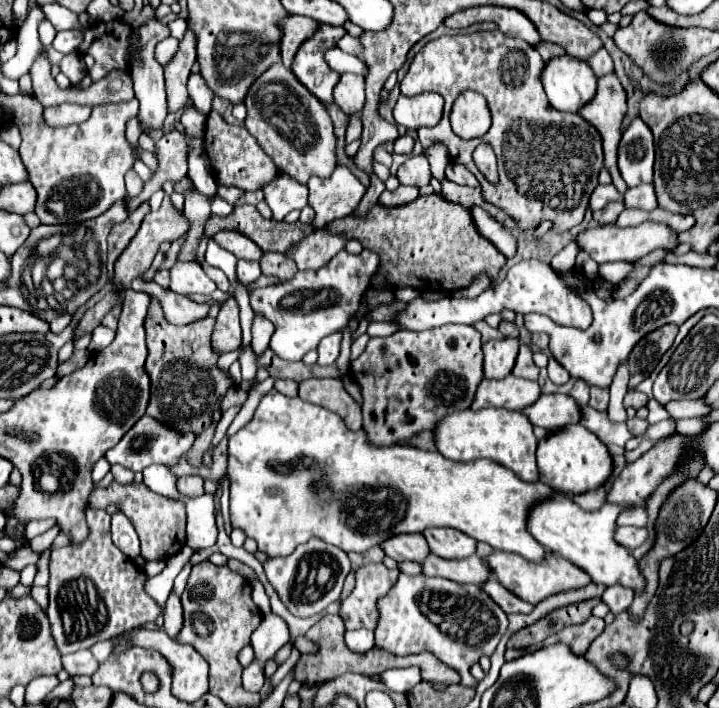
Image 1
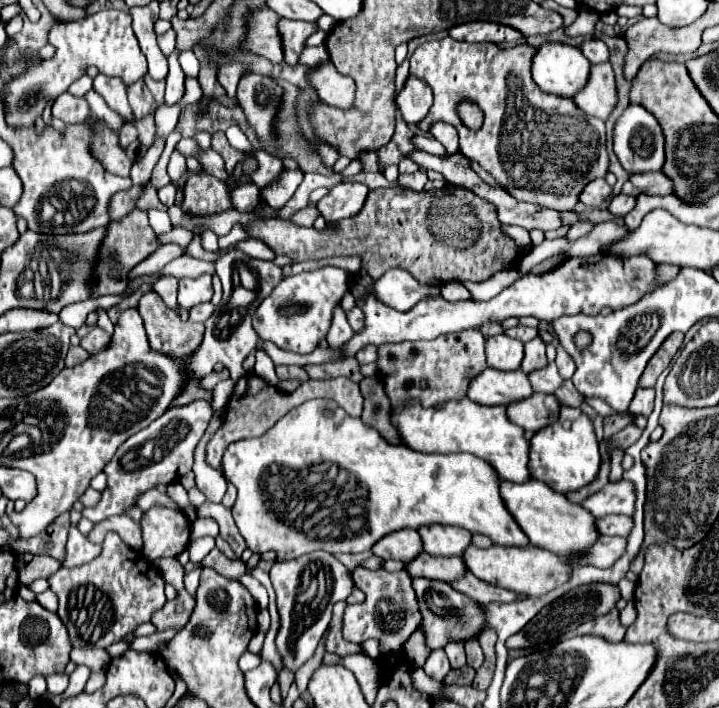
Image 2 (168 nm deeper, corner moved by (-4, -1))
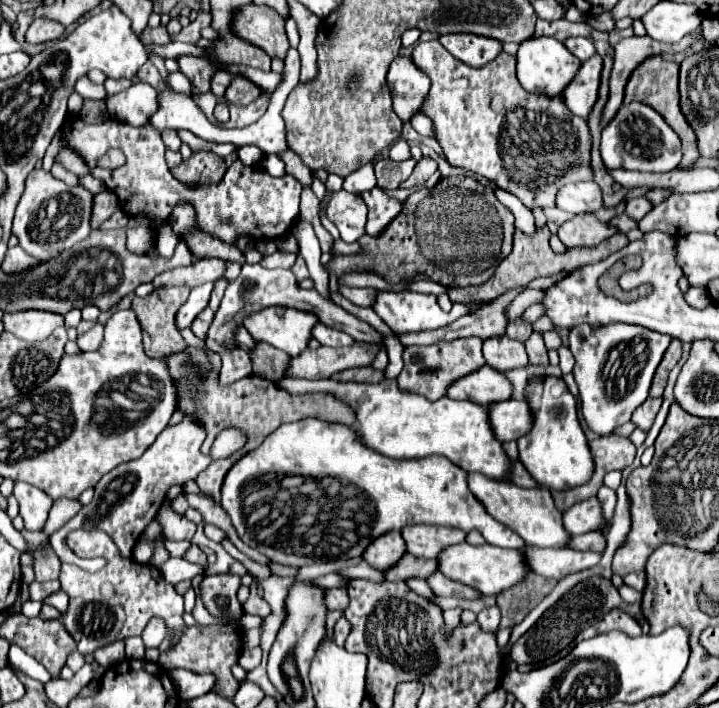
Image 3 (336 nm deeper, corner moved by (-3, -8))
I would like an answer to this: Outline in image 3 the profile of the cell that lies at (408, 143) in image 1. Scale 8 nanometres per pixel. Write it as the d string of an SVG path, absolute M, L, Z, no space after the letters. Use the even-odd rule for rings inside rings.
M580 214L574 216L572 220L564 222L558 230L558 238L568 246L568 248L582 248L582 246L596 246L602 240L610 238L616 234L614 228L608 224L600 222L594 214Z

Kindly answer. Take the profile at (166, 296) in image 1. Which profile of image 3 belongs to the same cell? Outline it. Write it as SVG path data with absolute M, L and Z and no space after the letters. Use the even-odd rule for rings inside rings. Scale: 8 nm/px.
M206 308L204 312L200 312L200 316L196 316L196 320L192 322L192 332L198 336L198 338L206 338L206 332L212 324L212 318L214 318L214 312L210 308Z

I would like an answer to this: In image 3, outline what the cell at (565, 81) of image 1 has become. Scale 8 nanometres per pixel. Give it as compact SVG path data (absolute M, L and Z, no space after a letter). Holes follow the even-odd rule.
M528 38L518 48L518 80L524 90L544 96L560 96L566 90L566 84L576 76L580 60L568 52L568 48L556 38Z

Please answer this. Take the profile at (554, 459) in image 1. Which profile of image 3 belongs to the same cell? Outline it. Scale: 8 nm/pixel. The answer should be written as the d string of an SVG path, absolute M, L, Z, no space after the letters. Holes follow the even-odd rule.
M542 378L528 386L528 404L534 414L534 426L530 434L518 440L522 450L522 464L530 476L548 490L566 490L578 484L586 484L594 472L594 462L588 450L586 434L576 416L576 400L568 392L562 378Z

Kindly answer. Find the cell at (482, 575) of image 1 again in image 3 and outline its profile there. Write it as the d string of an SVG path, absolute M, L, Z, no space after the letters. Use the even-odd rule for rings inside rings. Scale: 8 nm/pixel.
M406 554L394 568L386 570L386 580L390 582L400 582L408 578L422 578L426 580L438 570L436 560L426 560L426 558L416 558L412 554Z

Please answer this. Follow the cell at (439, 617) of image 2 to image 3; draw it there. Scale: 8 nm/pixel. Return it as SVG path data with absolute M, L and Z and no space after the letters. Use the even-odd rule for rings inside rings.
M412 578L412 580L406 580L406 584L410 586L410 590L414 590L418 596L422 596L424 600L430 600L430 602L436 602L436 594L430 590L430 586L426 584L426 580L418 580L418 578Z

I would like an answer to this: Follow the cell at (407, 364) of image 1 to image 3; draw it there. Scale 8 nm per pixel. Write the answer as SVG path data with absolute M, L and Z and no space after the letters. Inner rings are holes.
M458 338L450 342L438 342L432 346L406 346L402 360L404 360L404 368L396 378L400 390L420 394L428 400L438 400L446 396L446 388L450 388L450 384L468 376L470 372L476 372L486 364L482 356L480 338Z

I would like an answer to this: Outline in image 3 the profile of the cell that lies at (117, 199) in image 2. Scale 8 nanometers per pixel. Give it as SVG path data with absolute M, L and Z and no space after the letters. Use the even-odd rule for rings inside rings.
M104 190L100 194L94 196L94 210L92 210L92 228L100 228L112 214L116 212L116 206L114 206L114 192L110 190Z

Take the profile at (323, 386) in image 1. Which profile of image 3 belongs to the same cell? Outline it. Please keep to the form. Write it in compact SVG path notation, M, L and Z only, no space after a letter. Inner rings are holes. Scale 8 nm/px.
M188 346L186 350L172 354L166 358L168 366L170 366L170 374L174 378L174 382L178 384L178 408L182 408L186 414L198 414L202 424L206 426L206 440L202 444L202 454L210 454L210 446L214 444L216 436L226 430L226 428L238 428L246 434L246 444L244 448L240 448L238 452L234 452L230 458L222 458L222 460L212 460L212 464L202 470L196 478L196 484L200 486L202 492L208 492L216 498L216 502L220 500L220 486L222 480L226 476L226 472L230 470L230 466L234 464L234 460L240 460L246 452L258 448L264 438L268 434L272 434L280 424L286 422L296 422L302 420L306 416L318 416L322 420L330 420L330 422L340 422L346 426L354 426L356 424L356 412L350 408L350 404L340 402L334 394L304 394L304 396L292 396L288 392L284 392L282 388L278 388L278 384L264 380L256 374L250 374L238 382L234 382L228 388L218 386L218 372L212 370L206 354L202 350L196 350L192 346Z

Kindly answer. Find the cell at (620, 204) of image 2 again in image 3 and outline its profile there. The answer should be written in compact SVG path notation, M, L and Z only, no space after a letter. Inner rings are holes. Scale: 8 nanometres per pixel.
M632 198L626 202L626 208L624 208L624 214L628 214L632 220L640 220L648 210L652 208L652 204L646 200L646 198Z

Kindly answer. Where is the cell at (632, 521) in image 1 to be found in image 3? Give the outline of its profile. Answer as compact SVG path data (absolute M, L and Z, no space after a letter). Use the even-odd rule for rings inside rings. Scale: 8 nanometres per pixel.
M586 532L582 536L574 536L570 540L570 546L574 550L592 550L592 552L602 552L602 548L606 548L606 538L604 532Z

